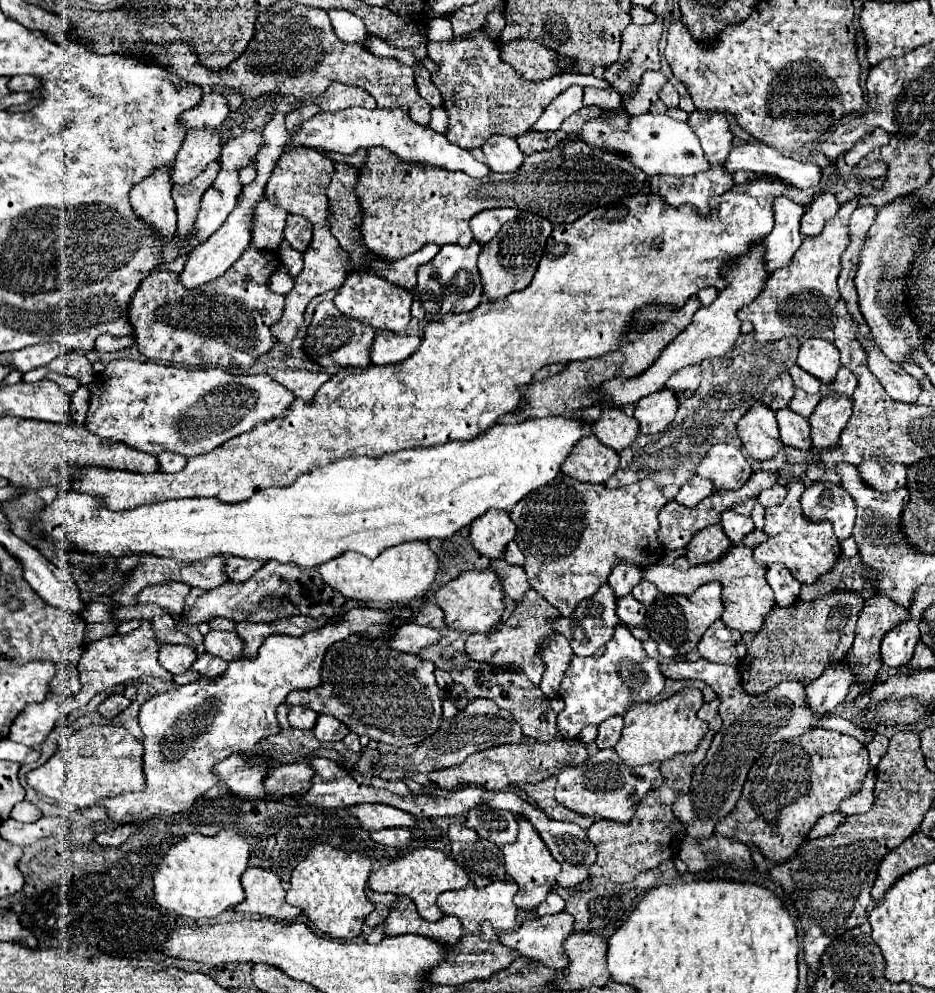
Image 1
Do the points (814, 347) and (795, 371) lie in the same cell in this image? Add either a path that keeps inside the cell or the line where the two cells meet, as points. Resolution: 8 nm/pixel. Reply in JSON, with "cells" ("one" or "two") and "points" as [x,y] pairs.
{"cells":"two","points":[[796,363],[801,368],[803,368],[803,370],[806,370],[807,372],[810,372],[813,376],[816,376],[822,382],[823,386]]}

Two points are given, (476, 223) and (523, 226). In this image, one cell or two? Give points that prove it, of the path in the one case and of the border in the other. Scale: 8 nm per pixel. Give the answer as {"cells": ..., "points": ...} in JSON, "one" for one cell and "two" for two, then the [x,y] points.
{"cells":"two","points":[[482,247],[497,235],[503,224],[517,219],[517,216],[520,216],[520,211]]}

